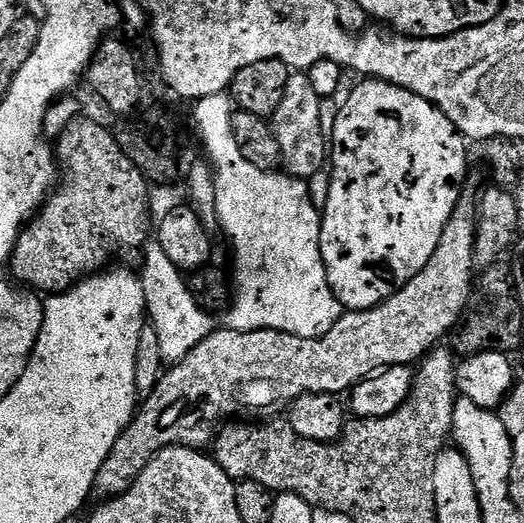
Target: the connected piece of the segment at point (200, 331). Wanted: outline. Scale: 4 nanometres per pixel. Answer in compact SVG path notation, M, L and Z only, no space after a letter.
M146 242L144 251L145 264L139 270L139 278L145 294L145 309L151 320L151 331L153 327L157 334L157 347L166 359L166 364L172 365L187 357L187 353L191 353L199 341L203 341L215 330L214 316L197 304L196 297L189 292L186 276L177 270L171 257L163 253L160 243Z

